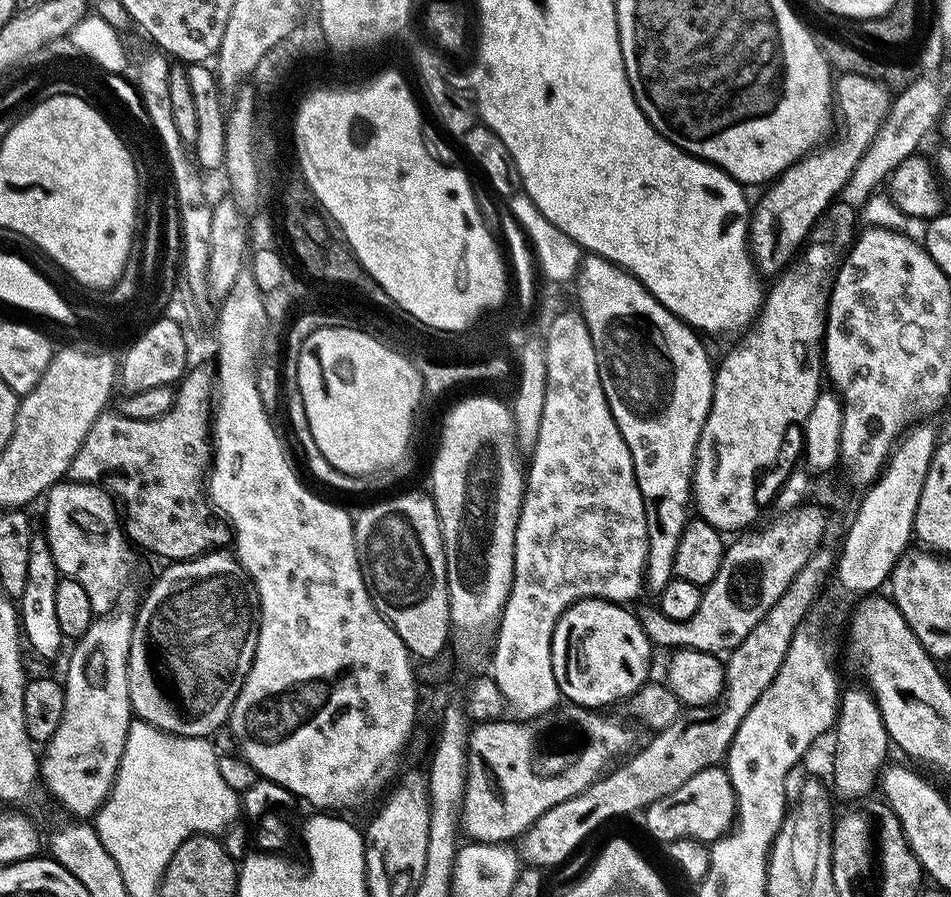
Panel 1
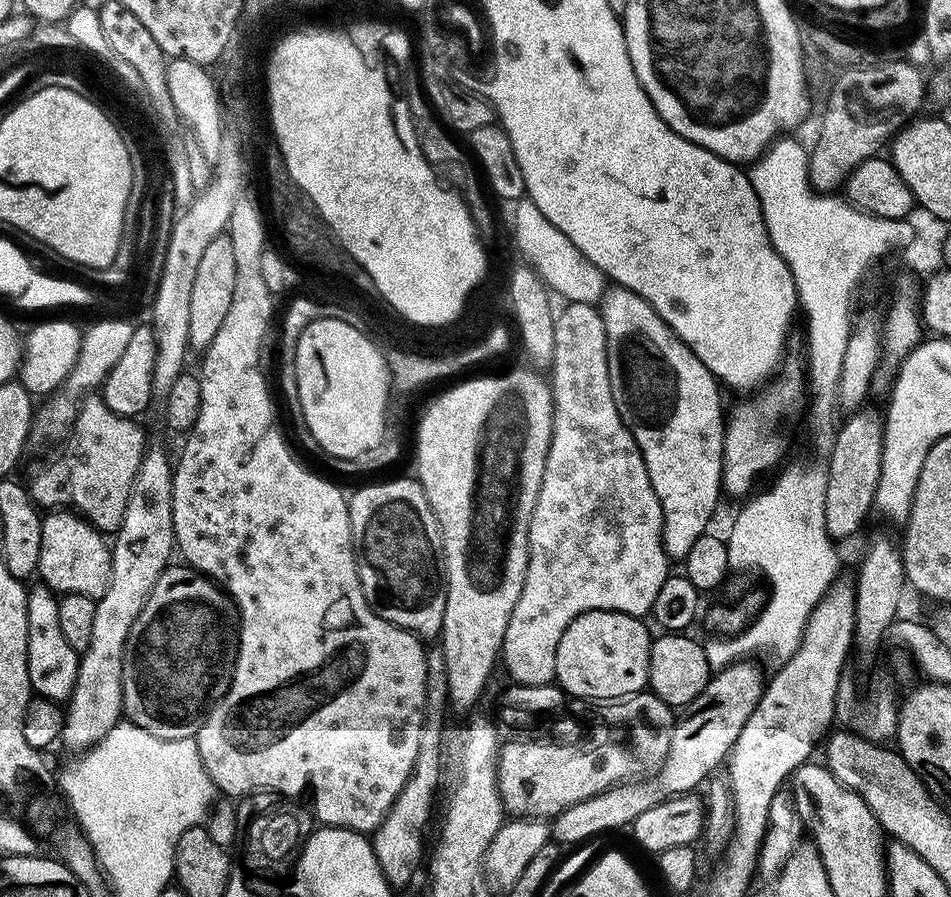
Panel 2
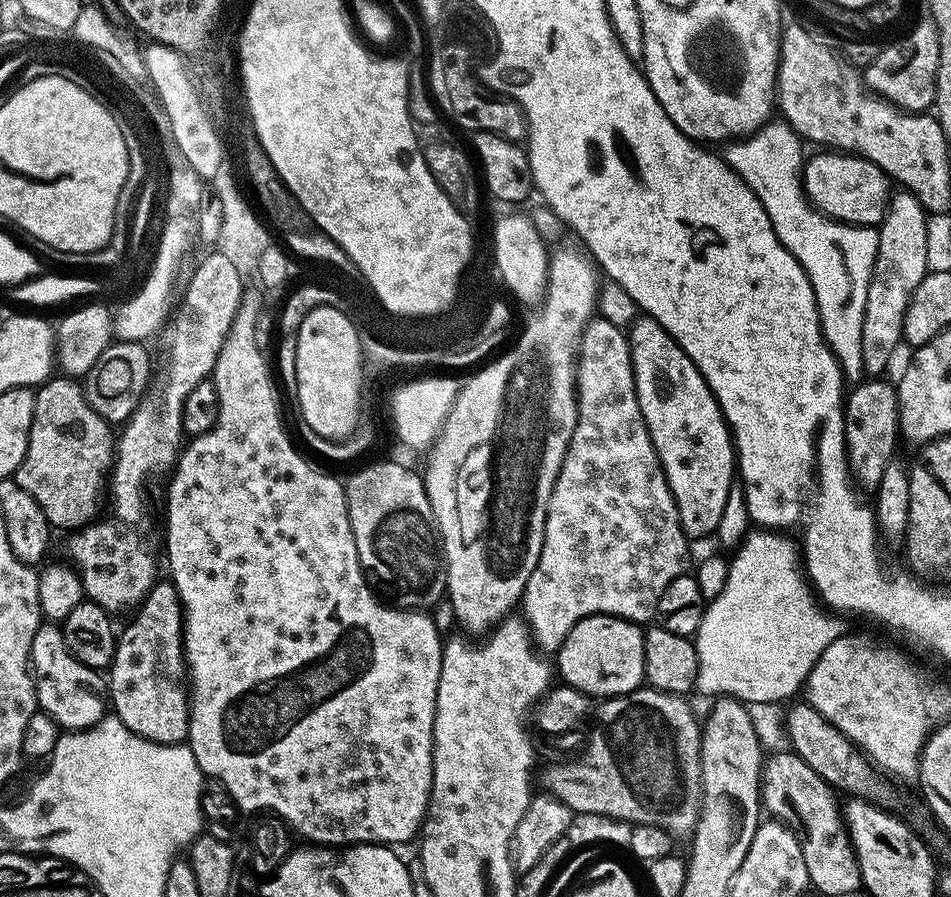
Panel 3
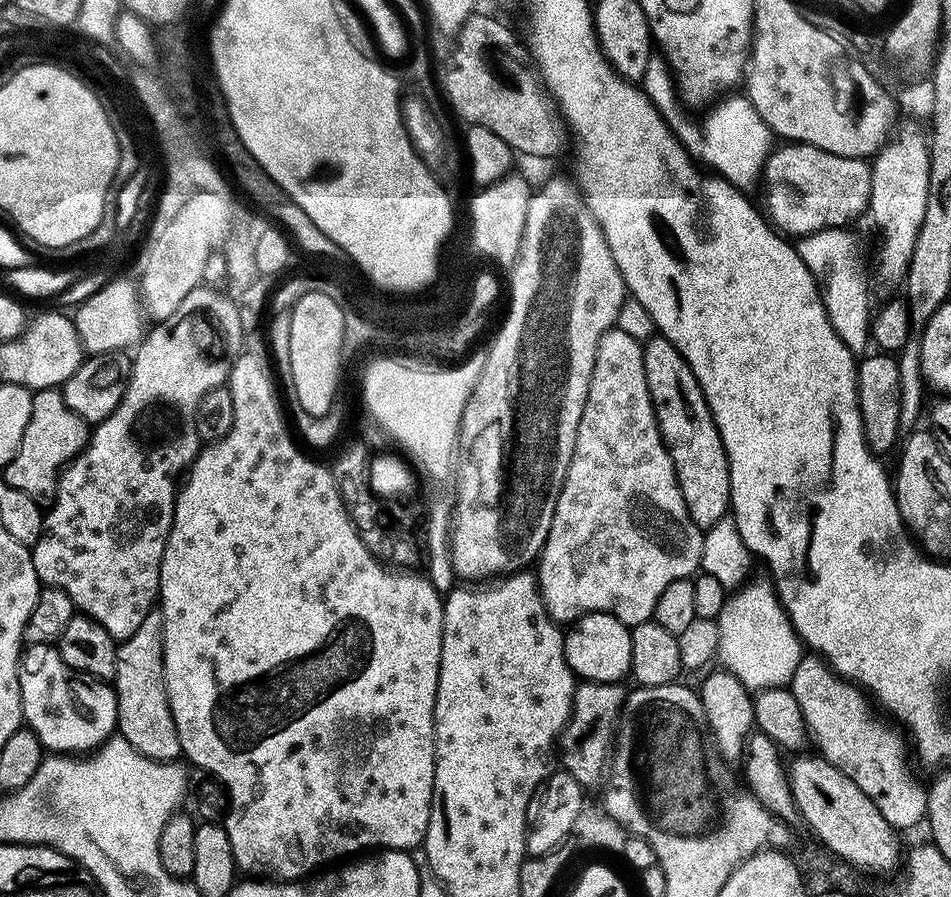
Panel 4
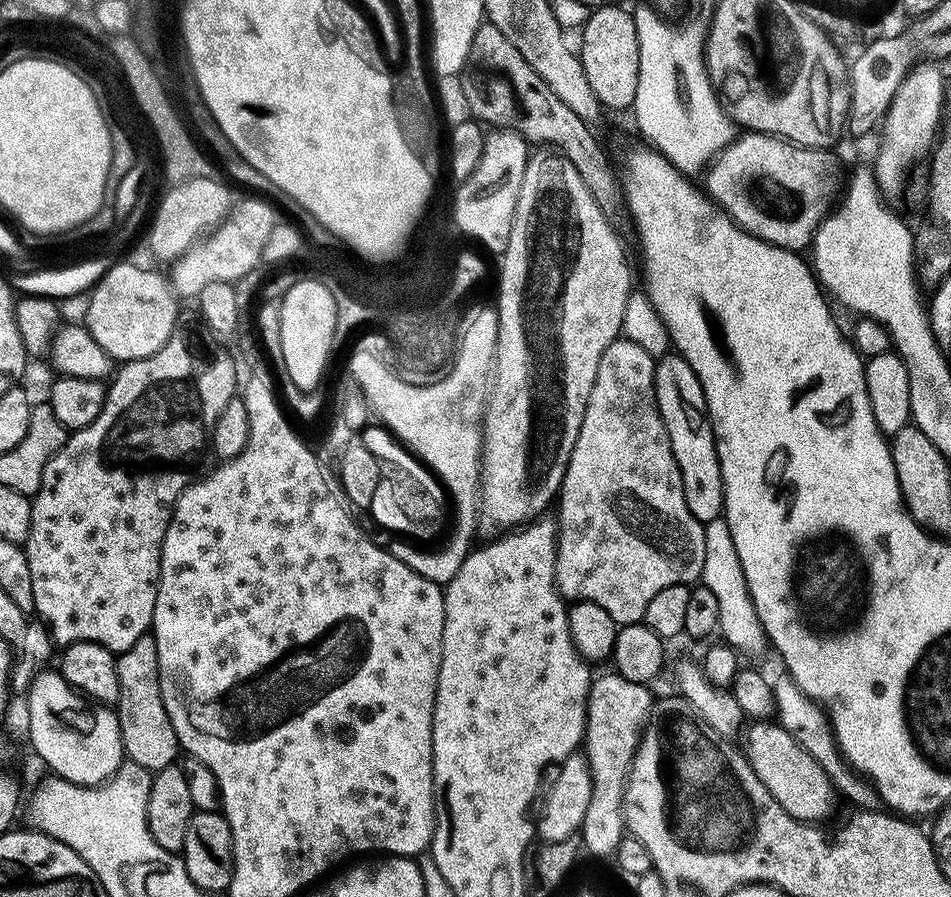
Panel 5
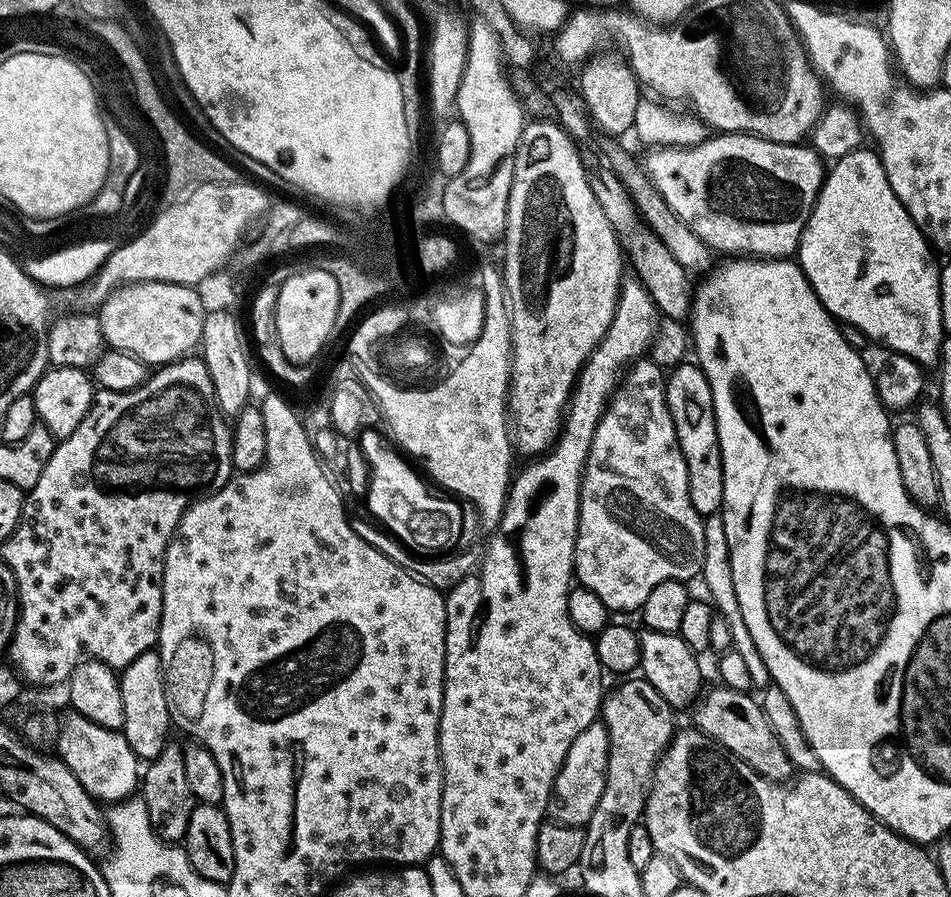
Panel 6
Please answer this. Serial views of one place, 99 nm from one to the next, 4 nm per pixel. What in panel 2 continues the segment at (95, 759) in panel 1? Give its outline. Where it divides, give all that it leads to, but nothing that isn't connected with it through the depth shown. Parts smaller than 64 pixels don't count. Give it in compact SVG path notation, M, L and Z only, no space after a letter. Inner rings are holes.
M149 447L144 453L138 474L132 483L132 489L126 502L126 510L122 518L122 526L115 532L110 544L112 553L112 574L108 577L108 588L96 601L94 610L94 627L90 633L90 646L86 646L80 656L78 678L74 682L72 695L66 701L64 713L63 743L72 748L87 750L93 748L102 737L118 723L124 711L124 647L128 641L130 626L138 618L154 582L174 560L174 518L172 517L172 469L170 456L160 448Z

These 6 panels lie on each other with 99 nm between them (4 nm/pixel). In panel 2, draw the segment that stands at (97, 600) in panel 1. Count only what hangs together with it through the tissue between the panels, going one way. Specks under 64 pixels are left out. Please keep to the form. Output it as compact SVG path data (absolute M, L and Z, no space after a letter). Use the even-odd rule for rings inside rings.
M52 510L42 519L42 550L38 576L57 594L83 594L97 601L108 588L112 553L107 539L75 510Z

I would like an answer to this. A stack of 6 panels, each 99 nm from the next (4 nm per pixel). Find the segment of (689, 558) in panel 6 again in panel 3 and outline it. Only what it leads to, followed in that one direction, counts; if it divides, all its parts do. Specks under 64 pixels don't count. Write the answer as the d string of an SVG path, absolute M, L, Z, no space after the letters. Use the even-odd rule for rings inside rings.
M593 318L589 320L588 325L584 328L584 333L580 335L580 343L578 345L578 355L576 357L576 425L574 426L574 434L570 438L570 446L566 450L566 458L562 462L562 470L558 474L558 478L554 482L554 494L550 494L550 506L546 510L546 530L542 538L542 554L538 554L538 566L534 566L534 574L530 574L530 578L524 587L524 595L522 597L522 611L523 619L526 621L528 631L534 641L535 647L544 654L555 654L559 652L562 642L566 638L566 634L570 634L570 630L582 618L587 616L595 616L597 614L607 614L609 616L620 616L624 620L633 622L651 621L656 615L656 607L658 606L658 598L662 598L662 590L666 590L666 586L670 586L670 582L674 582L674 578L685 575L688 564L688 544L690 544L690 537L682 530L682 522L678 518L678 506L672 497L670 486L664 477L664 471L660 465L658 454L654 450L654 442L650 442L650 434L646 430L646 422L642 418L642 410L638 406L638 398L634 390L634 370L632 369L632 355L628 349L628 338L625 329L614 326L614 322L610 322L606 318Z

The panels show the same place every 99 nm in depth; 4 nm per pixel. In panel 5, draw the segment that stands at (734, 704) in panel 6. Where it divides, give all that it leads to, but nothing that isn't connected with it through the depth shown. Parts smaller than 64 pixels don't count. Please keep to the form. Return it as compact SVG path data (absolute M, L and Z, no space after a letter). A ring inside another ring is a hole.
M767 720L749 723L743 736L742 751L748 758L748 764L754 770L754 774L758 774L762 786L766 786L770 794L774 794L778 806L782 806L786 814L790 814L798 821L824 822L820 820L826 819L836 808L838 793L828 775L822 770L822 766L818 766L818 762L814 762L814 758L810 758L810 754L806 754L806 750L802 750L802 746L798 746L798 742L785 728L781 728L779 723Z

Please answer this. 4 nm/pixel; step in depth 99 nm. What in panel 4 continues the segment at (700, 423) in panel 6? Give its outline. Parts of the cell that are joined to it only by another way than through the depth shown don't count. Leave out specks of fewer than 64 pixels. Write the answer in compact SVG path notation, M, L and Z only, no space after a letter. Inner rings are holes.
M659 334L653 335L643 345L643 350L646 382L656 421L664 447L674 462L682 498L692 521L702 530L707 530L730 512L730 470L722 438L702 394L702 386L698 386L698 378L694 378L694 370L690 370L686 358L682 358L675 346Z

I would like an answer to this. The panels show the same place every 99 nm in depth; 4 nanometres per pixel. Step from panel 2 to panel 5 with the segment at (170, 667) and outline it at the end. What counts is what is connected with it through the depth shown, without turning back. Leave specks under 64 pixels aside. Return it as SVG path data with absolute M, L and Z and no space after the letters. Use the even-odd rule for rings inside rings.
M150 634L138 638L138 642L130 646L130 650L117 655L116 669L120 687L118 715L125 757L131 763L145 768L147 772L161 772L163 768L177 763L176 755L181 755L182 749L174 734L174 726L170 726L170 714L166 714L166 706L162 706L156 639Z

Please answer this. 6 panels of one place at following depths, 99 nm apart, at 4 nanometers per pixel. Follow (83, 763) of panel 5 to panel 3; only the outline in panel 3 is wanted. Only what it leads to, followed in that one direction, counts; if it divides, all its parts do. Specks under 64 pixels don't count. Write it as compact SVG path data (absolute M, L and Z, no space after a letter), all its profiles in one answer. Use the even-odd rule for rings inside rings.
M56 622L41 623L34 634L34 642L30 642L28 655L32 680L36 683L36 702L39 711L46 713L64 730L87 730L106 715L106 680L97 669L82 666L70 650L66 650L66 642L61 625Z

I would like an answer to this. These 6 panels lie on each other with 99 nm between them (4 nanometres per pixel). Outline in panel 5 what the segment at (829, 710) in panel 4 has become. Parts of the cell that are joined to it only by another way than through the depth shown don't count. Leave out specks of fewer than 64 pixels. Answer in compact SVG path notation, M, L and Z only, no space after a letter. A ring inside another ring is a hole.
M781 674L778 678L775 677L772 693L776 699L774 716L780 727L785 728L793 736L798 742L798 746L802 746L802 750L806 750L806 754L810 754L810 758L814 758L814 762L818 762L818 766L822 766L822 770L830 778L830 782L835 786L837 793L843 799L845 796L850 803L856 804L852 806L857 809L879 809L882 804L880 795L876 793L871 783L844 759L840 745L836 743L836 736L832 733L832 721L829 720L827 711L821 708L816 701L811 700L787 674Z

